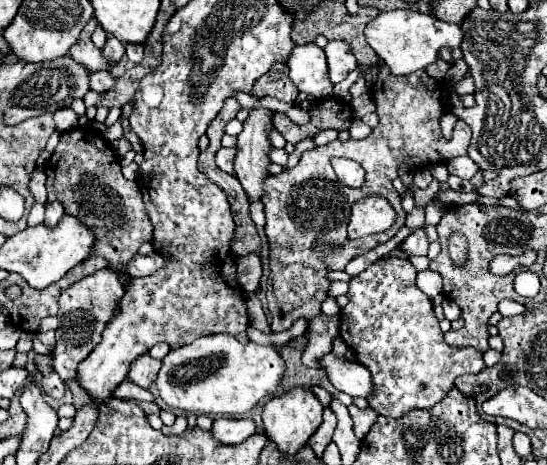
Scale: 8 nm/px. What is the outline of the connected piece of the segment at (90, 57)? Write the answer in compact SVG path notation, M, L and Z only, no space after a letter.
M93 17L85 27L83 27L83 31L81 31L81 35L79 35L79 41L71 47L71 57L77 61L77 63L81 63L83 67L87 67L89 71L97 71L97 69L107 69L107 71L111 71L113 67L117 67L117 63L109 63L107 59L105 59L105 55L101 53L101 49L97 49L95 45L93 45L93 41L91 41L91 33L95 31L95 27L97 27L99 23L97 23L97 19Z

